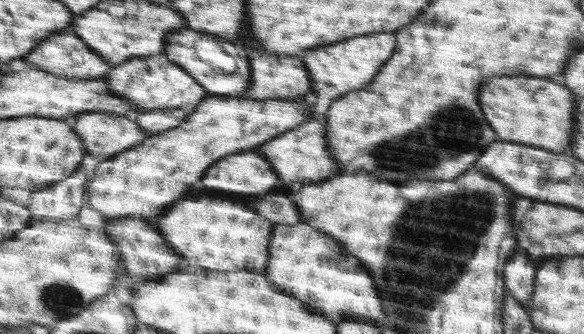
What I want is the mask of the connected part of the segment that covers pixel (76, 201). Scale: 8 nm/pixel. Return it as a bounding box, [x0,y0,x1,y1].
[28,167,88,219]

